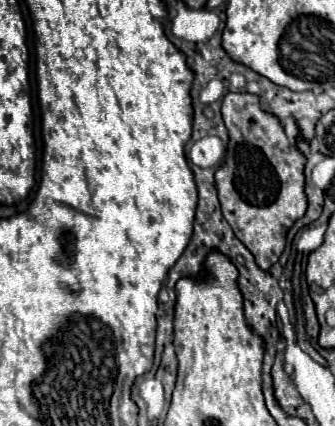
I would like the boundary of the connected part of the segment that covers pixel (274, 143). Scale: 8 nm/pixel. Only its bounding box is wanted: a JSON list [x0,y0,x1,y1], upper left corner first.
[215,93,307,271]

